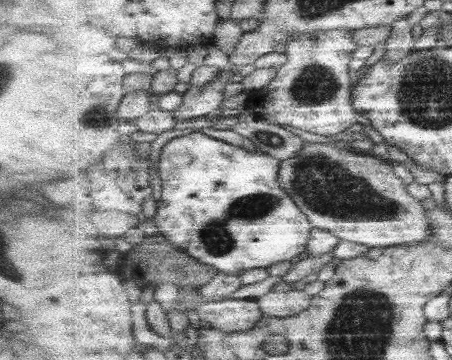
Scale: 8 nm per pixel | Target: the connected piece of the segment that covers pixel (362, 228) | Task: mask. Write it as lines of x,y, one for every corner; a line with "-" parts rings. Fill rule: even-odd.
306,143
300,154
282,161
280,181
286,192
301,205
315,228
332,232
342,241
375,249
422,243
436,235
426,206
412,195
409,184
394,172
392,162
385,157
362,154
345,144

